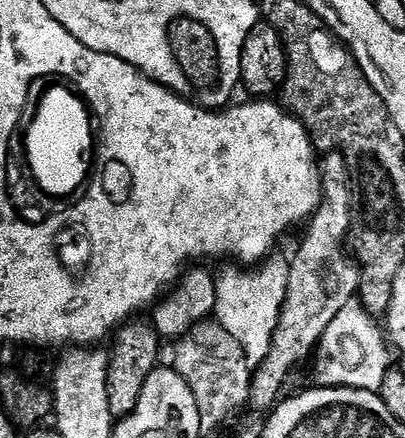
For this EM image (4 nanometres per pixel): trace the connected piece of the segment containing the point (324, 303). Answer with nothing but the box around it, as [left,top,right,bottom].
[249,153,360,411]

